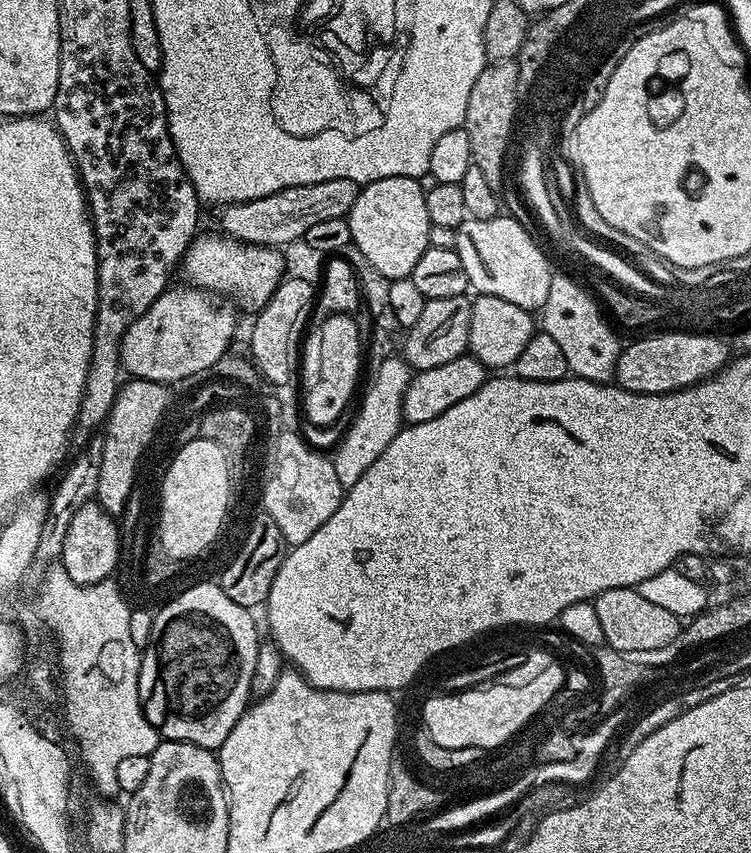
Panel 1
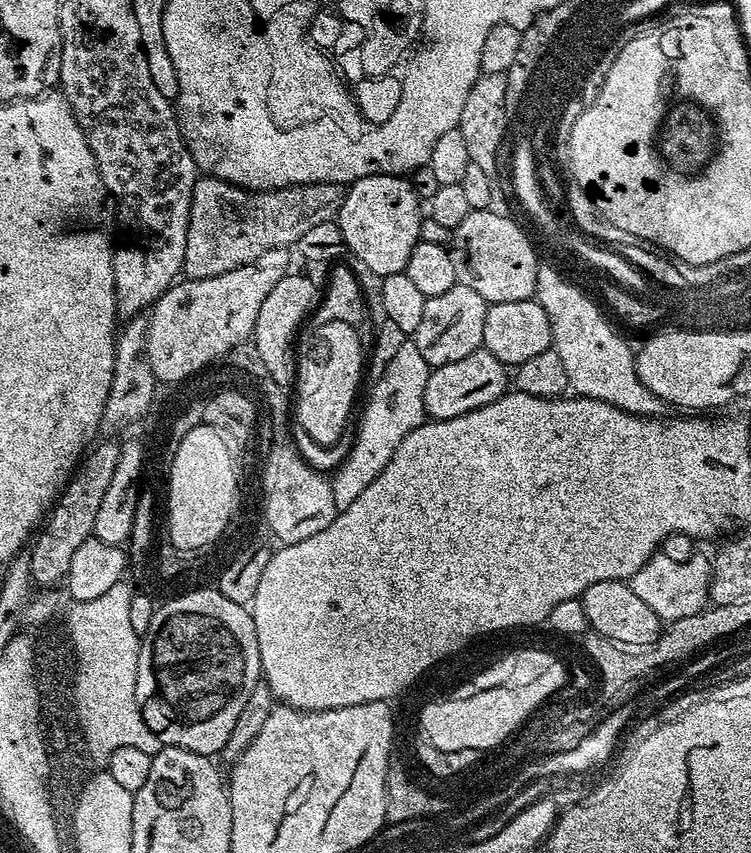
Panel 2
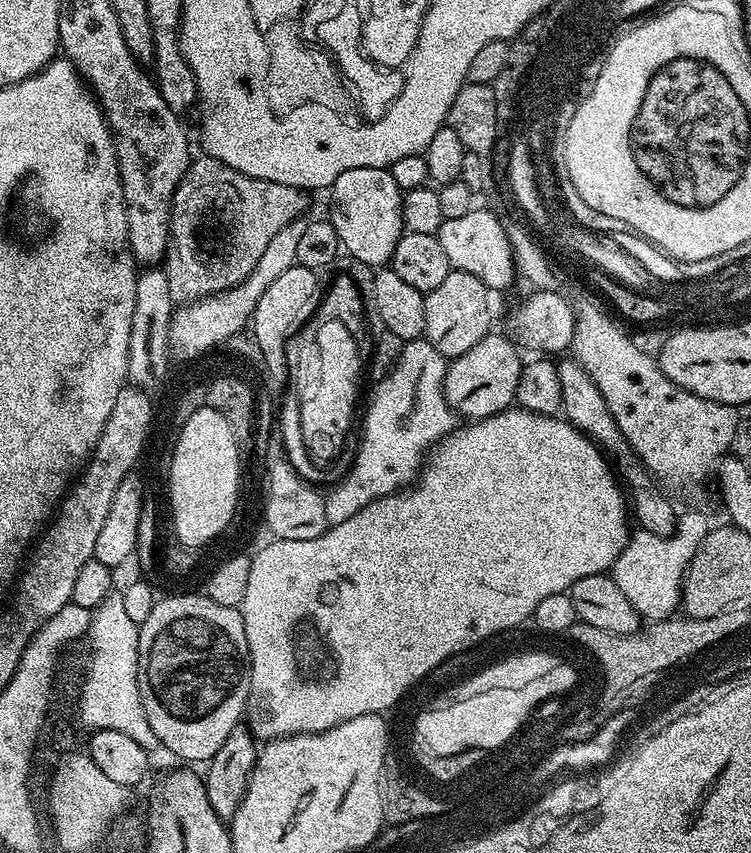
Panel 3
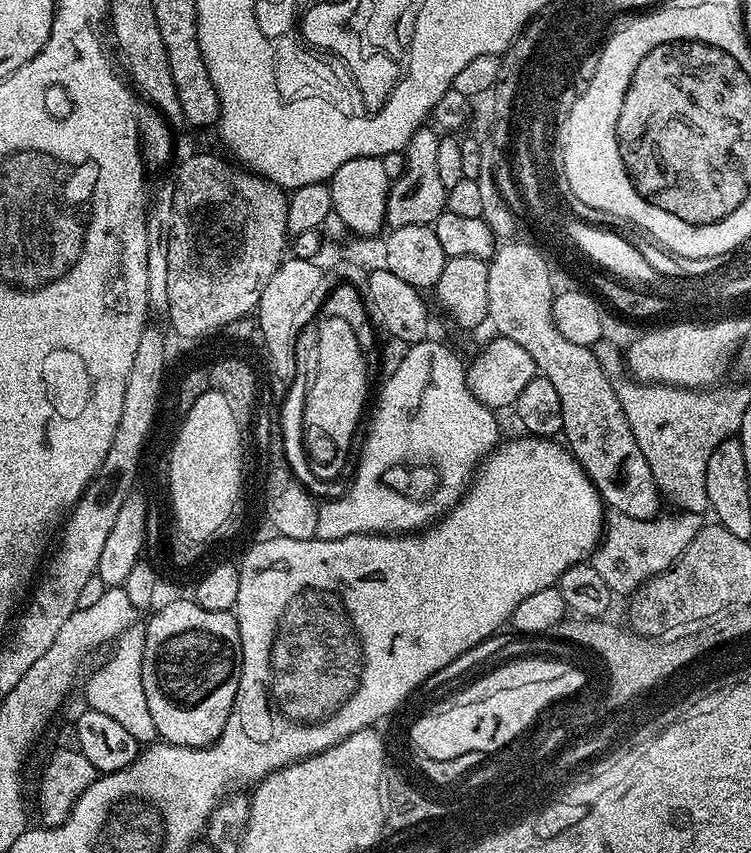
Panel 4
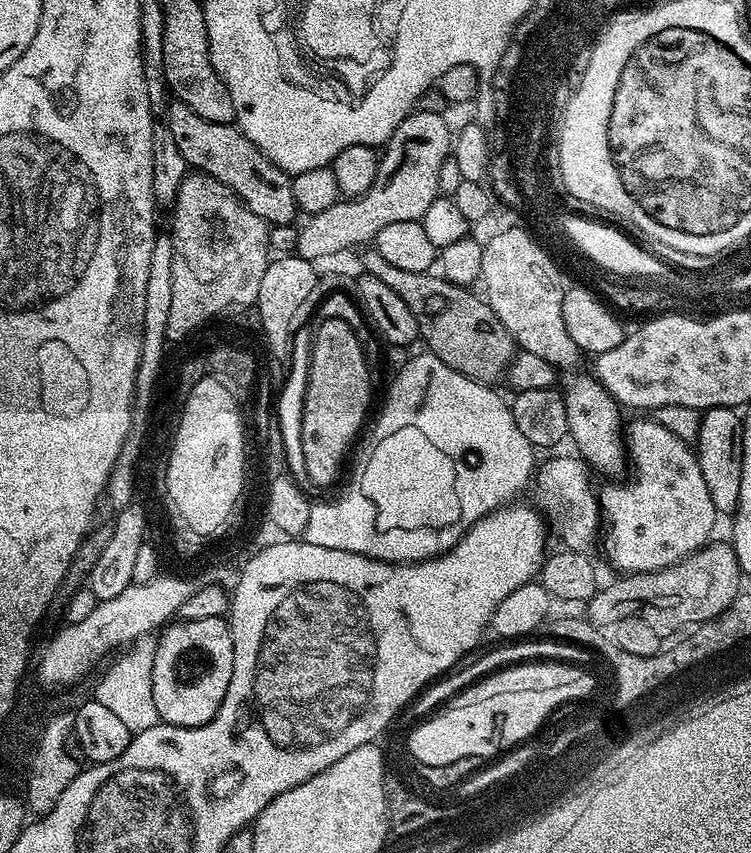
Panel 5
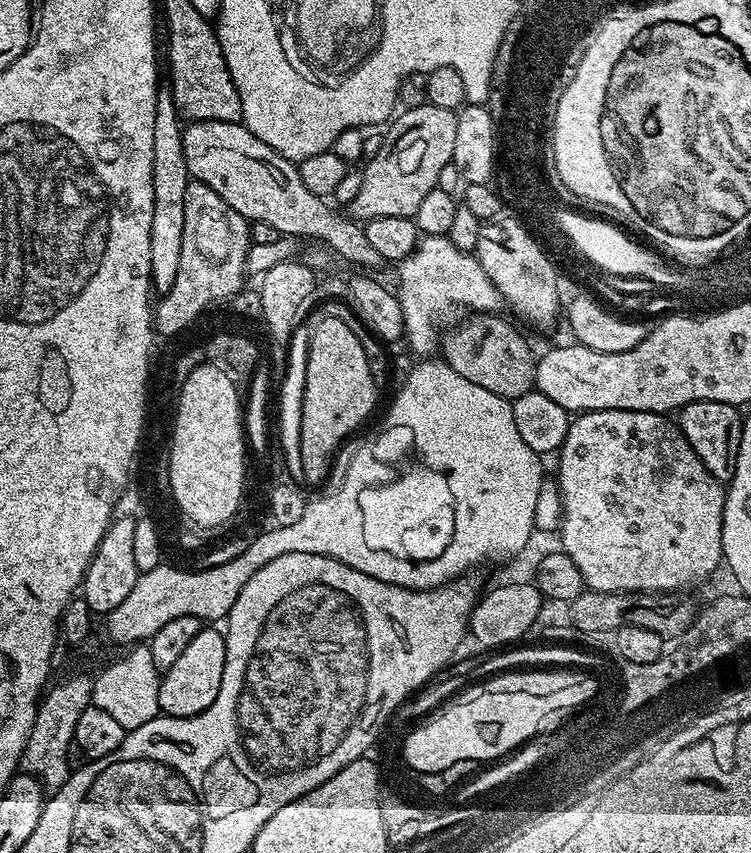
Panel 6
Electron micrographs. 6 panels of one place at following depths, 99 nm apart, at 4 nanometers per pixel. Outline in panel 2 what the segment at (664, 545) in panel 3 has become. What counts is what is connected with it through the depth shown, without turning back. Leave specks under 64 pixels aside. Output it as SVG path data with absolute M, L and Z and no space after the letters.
M695 554L686 562L674 562L671 558L655 555L648 559L642 568L631 578L632 589L654 614L658 614L661 622L671 622L698 614L709 603L709 584L712 580L713 565L709 557Z

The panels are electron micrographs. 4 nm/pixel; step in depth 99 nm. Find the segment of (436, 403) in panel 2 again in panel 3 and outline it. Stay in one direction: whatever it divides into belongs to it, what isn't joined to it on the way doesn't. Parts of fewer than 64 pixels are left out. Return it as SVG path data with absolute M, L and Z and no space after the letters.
M499 331L488 333L482 342L476 343L466 354L448 360L444 379L444 397L453 413L460 412L469 421L484 420L513 407L518 390L518 378L522 367L521 349L507 335L499 336Z

